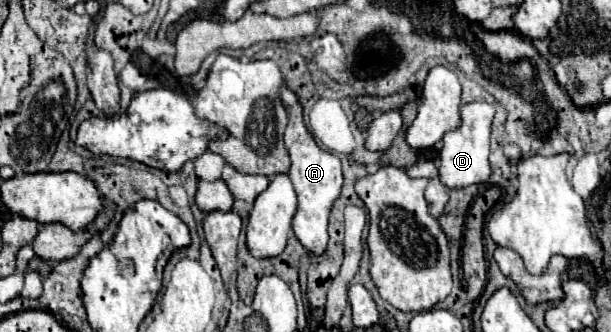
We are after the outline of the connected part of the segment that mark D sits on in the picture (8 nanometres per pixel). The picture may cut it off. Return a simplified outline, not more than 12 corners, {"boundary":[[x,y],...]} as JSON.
{"boundary":[[488,102],[460,106],[446,132],[440,182],[466,188],[490,176]]}

